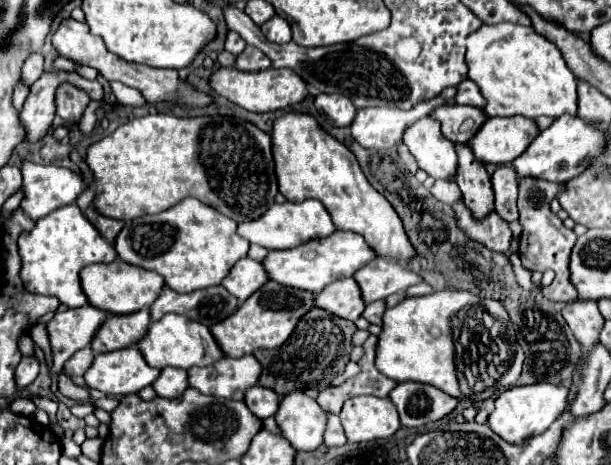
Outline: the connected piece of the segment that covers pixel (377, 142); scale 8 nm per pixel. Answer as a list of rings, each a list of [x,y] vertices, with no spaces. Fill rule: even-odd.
[[[456,87],[444,89],[444,97],[436,97],[436,101],[422,101],[410,111],[404,109],[388,109],[388,107],[374,107],[374,109],[360,109],[352,121],[352,137],[364,145],[364,149],[390,149],[402,141],[404,131],[416,123],[418,119],[426,117],[434,107],[440,103],[454,103]]]

